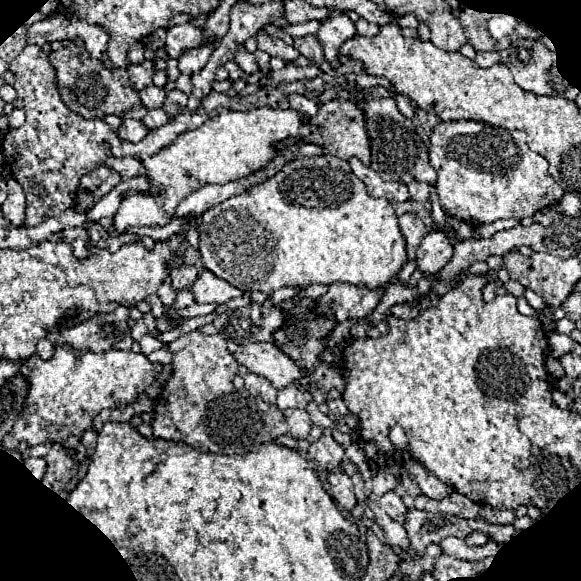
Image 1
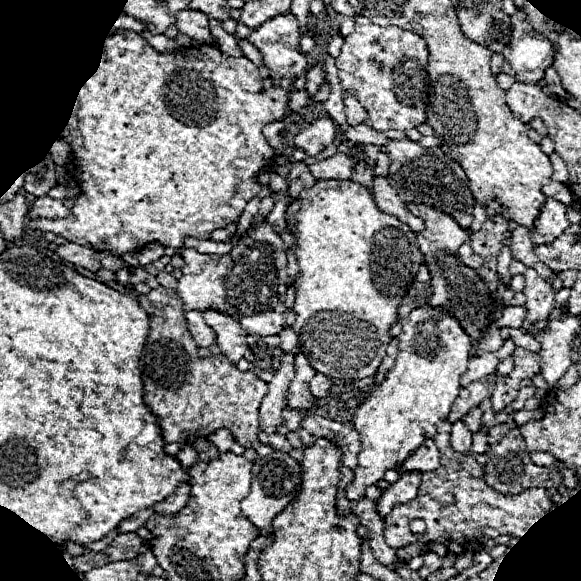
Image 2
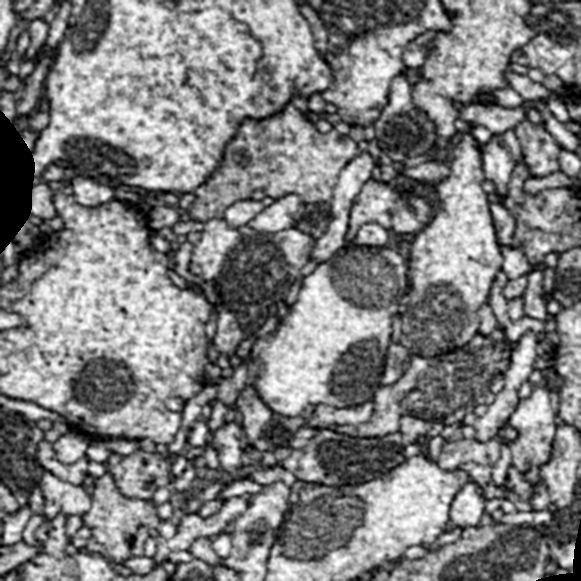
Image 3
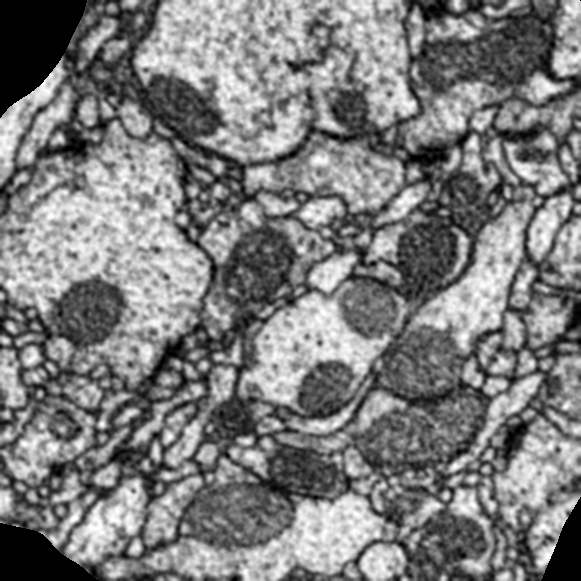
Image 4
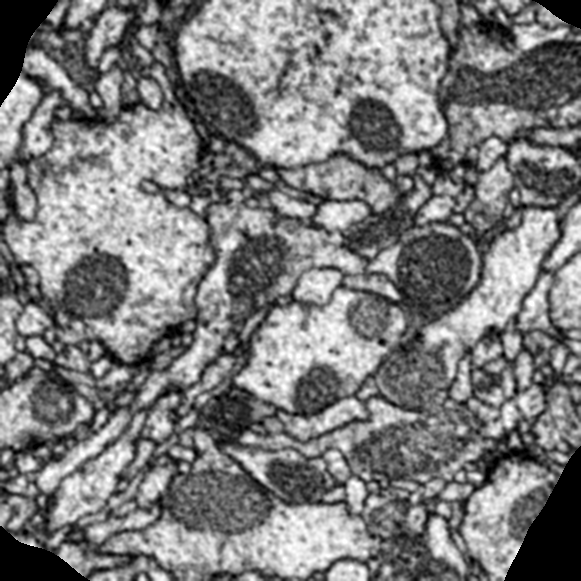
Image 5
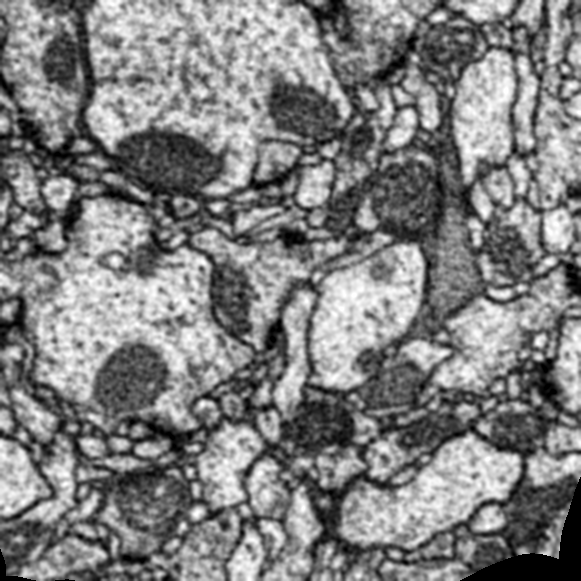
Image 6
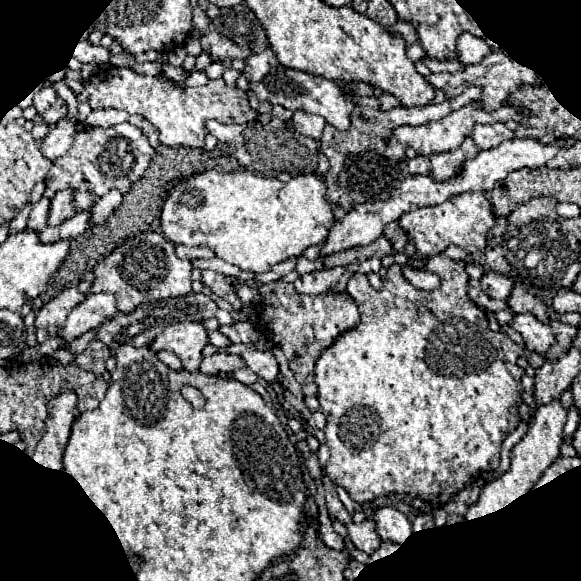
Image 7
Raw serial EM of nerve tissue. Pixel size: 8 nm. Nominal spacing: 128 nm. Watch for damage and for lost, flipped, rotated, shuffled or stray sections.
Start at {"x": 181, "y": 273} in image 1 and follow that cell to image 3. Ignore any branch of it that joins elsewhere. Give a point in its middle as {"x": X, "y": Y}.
{"x": 372, "y": 235}

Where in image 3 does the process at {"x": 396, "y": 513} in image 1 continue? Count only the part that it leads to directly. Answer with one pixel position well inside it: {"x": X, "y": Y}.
{"x": 40, "y": 205}

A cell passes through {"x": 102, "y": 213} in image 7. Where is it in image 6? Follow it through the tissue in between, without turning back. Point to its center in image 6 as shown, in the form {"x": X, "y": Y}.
{"x": 477, "y": 227}

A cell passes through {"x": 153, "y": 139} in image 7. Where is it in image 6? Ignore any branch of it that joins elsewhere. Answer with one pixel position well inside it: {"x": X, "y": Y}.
{"x": 497, "y": 294}

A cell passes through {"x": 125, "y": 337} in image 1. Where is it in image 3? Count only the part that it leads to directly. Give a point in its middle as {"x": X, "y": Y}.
{"x": 404, "y": 132}

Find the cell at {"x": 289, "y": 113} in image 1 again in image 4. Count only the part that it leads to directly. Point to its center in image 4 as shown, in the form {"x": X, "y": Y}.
{"x": 424, "y": 363}

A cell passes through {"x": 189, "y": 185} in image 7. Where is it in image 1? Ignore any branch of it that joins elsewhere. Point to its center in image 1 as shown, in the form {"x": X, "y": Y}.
{"x": 313, "y": 220}

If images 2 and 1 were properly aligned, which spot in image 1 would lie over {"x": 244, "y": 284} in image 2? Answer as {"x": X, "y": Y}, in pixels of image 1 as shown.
{"x": 302, "y": 335}

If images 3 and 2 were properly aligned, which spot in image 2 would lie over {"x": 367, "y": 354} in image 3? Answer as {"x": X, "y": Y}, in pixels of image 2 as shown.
{"x": 389, "y": 285}

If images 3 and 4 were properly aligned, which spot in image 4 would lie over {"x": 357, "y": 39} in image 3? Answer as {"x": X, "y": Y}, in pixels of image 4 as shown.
{"x": 446, "y": 82}

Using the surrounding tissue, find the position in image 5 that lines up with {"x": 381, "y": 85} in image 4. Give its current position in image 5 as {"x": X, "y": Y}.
{"x": 406, "y": 98}

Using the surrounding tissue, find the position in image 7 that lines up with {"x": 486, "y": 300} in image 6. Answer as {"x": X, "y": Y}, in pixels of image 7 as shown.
{"x": 170, "y": 137}

